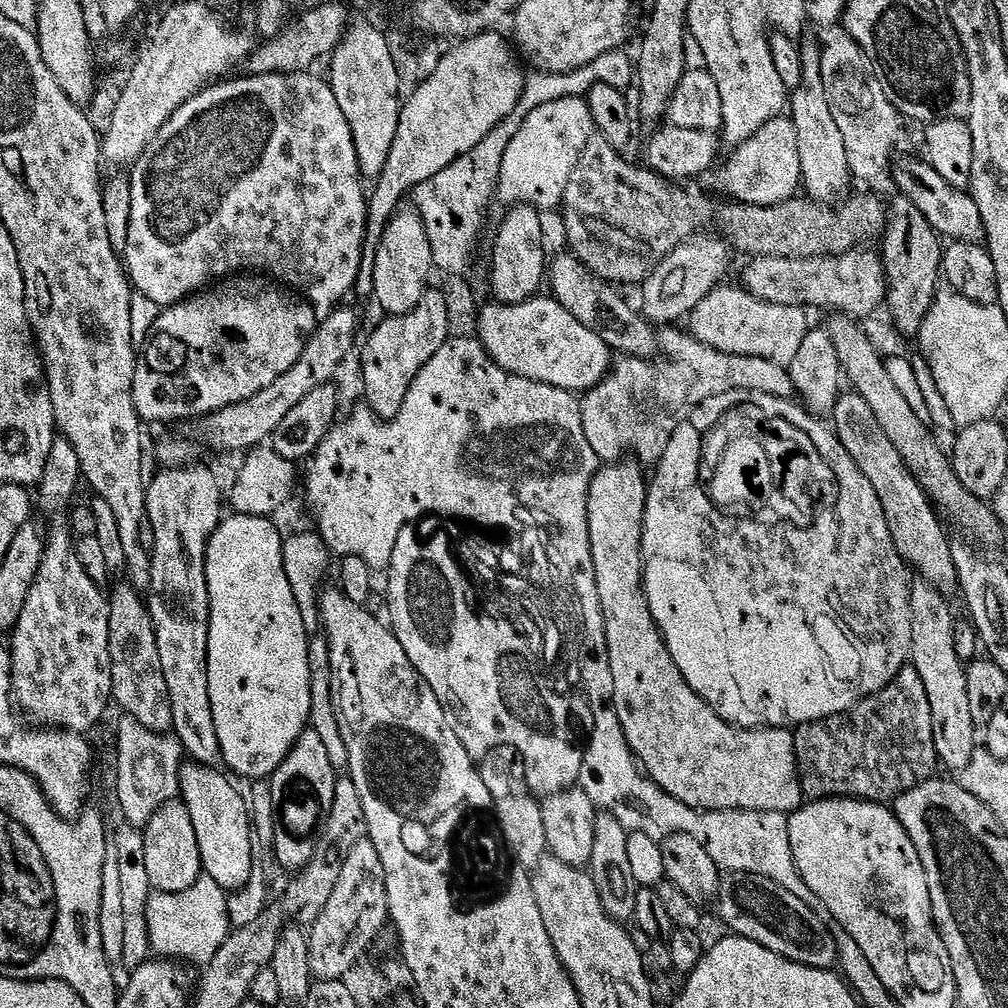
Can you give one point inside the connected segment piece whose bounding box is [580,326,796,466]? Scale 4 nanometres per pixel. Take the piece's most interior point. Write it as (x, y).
(640, 403)

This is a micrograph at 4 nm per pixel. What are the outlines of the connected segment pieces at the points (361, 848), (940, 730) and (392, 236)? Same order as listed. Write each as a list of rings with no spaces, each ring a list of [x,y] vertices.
[[[361,838],[345,858],[338,884],[326,908],[307,933],[311,975],[317,981],[343,980],[346,972],[369,951],[367,948],[389,920],[388,895],[378,850],[371,840]]]
[[[915,579],[911,583],[911,665],[918,670],[930,701],[931,730],[937,761],[944,767],[961,771],[976,751],[976,727],[970,717],[966,693],[966,671],[961,664],[954,636],[954,618],[947,597],[929,582]]]
[[[415,210],[397,211],[381,238],[381,244],[378,246],[374,258],[373,297],[375,302],[380,303],[381,310],[388,316],[401,316],[410,310],[414,310],[414,306],[418,306],[418,302],[422,299],[424,293],[429,291],[428,279],[431,278],[432,272],[434,273],[434,265],[432,263],[430,239],[427,237],[427,232],[419,214]]]

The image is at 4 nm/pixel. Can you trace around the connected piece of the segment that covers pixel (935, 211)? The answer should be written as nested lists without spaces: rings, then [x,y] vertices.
[[[904,156],[899,160],[900,157],[895,161],[894,171],[898,174],[900,184],[903,185],[907,203],[919,211],[926,218],[926,222],[930,222],[930,226],[937,234],[959,242],[980,244],[985,241],[982,214],[978,214],[978,202],[974,202],[971,194],[938,178],[938,172],[923,159],[915,160],[912,156]]]

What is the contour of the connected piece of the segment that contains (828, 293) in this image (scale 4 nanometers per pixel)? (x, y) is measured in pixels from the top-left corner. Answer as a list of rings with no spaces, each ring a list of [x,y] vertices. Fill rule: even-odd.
[[[849,250],[839,254],[814,256],[810,260],[794,258],[774,258],[773,256],[757,256],[749,259],[748,269],[744,272],[743,287],[754,298],[762,302],[770,302],[778,306],[794,306],[805,310],[825,308],[832,314],[843,314],[848,318],[868,316],[876,307],[885,303],[886,297],[880,292],[880,280],[884,277],[884,261],[879,255],[864,250]]]

